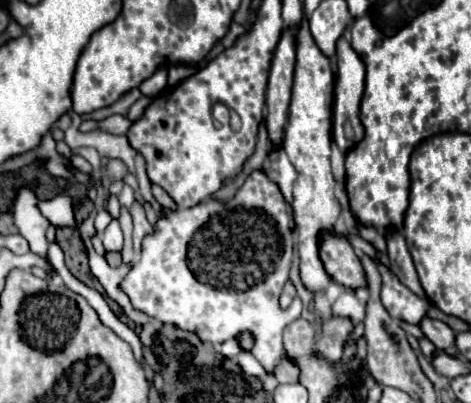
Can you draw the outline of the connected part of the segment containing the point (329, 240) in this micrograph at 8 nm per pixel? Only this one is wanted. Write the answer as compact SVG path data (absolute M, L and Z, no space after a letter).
M320 232L320 260L326 272L352 290L366 286L364 270L350 242L334 232Z

